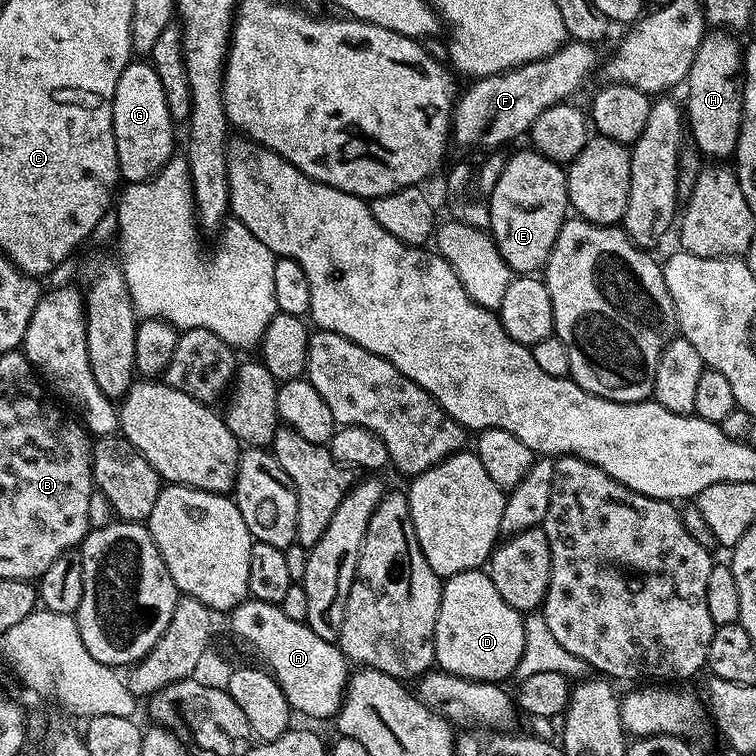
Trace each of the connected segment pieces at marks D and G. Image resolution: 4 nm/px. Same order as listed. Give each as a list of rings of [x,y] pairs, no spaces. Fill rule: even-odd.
[[[487,571],[459,572],[447,577],[440,589],[438,618],[432,635],[434,660],[438,668],[440,664],[439,671],[450,676],[461,676],[463,680],[503,681],[503,676],[515,673],[524,653],[524,621],[525,617],[509,606],[502,594],[498,594]]]
[[[129,63],[120,76],[112,99],[112,129],[116,139],[120,176],[123,179],[145,179],[144,181],[155,177],[173,155],[172,127],[174,121],[172,115],[168,113],[162,82],[158,82],[158,74],[147,63]]]

